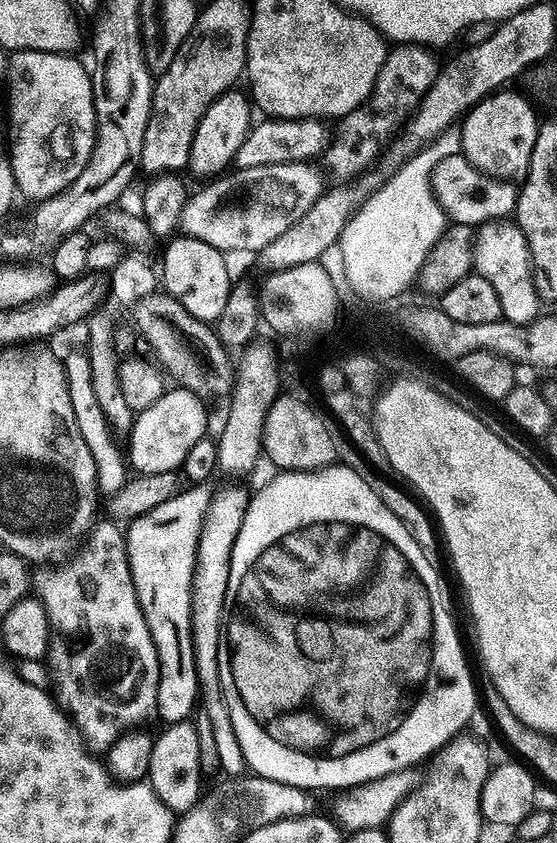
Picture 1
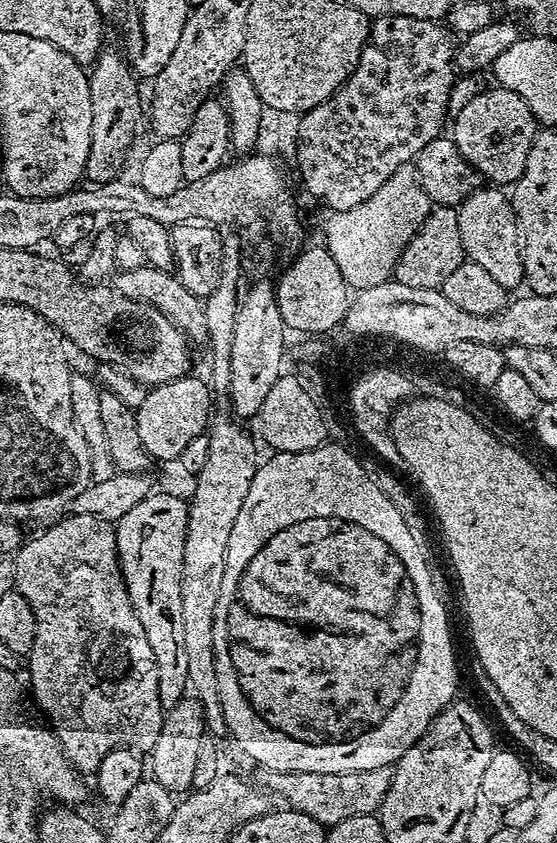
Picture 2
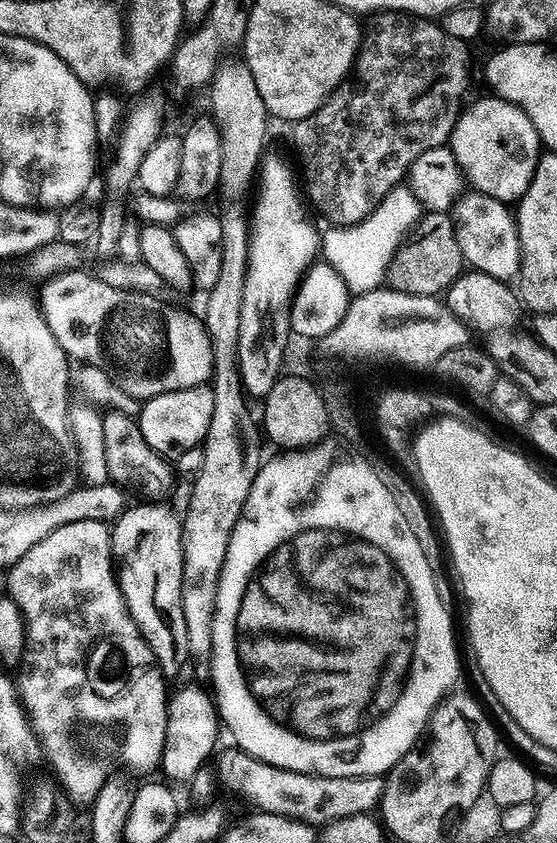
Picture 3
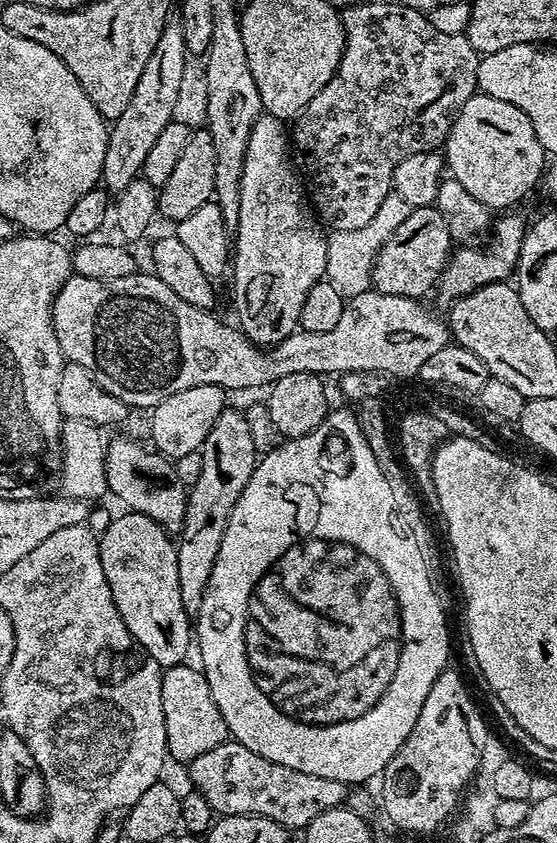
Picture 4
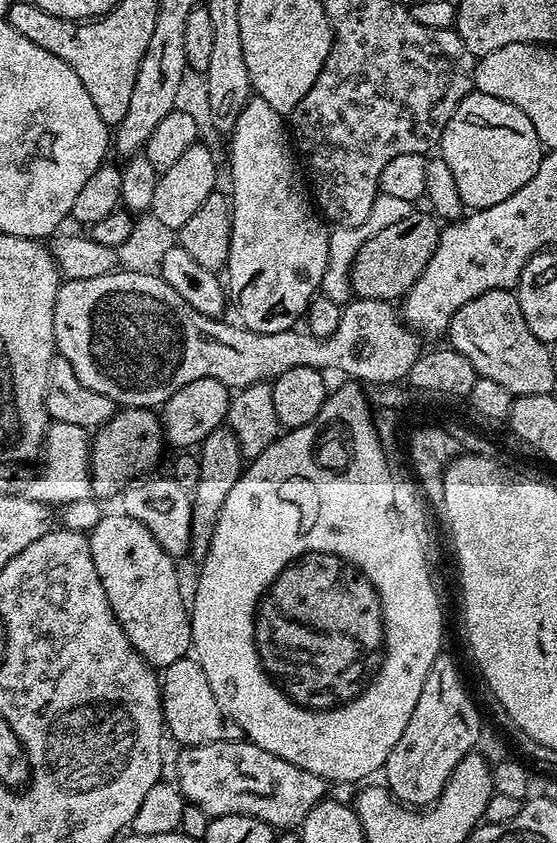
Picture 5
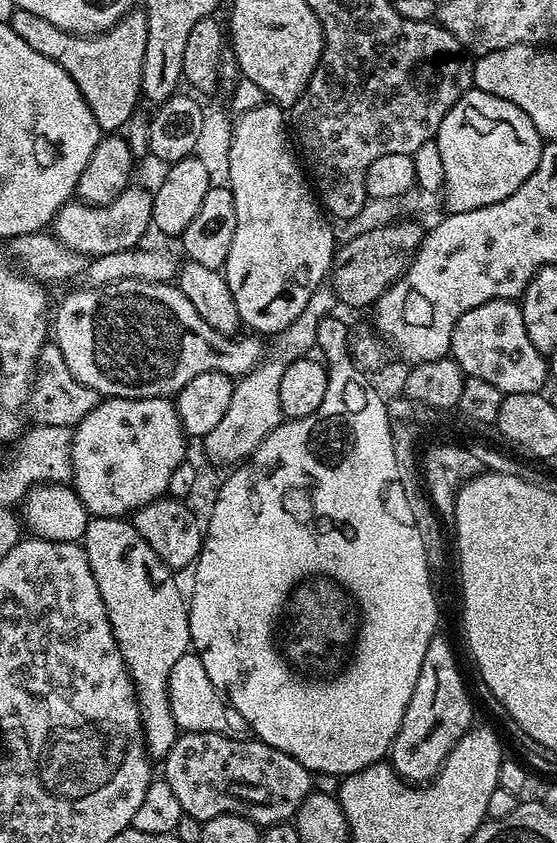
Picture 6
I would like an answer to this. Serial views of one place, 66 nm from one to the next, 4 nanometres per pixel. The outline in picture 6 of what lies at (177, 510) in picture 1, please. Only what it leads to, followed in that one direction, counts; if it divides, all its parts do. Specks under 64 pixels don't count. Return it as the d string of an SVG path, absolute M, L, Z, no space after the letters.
M119 516L89 519L82 547L88 555L90 570L94 570L98 594L102 594L114 638L136 687L148 755L153 761L163 761L178 735L168 701L170 670L190 650L192 642L185 593L184 596L180 593L172 577L173 569L167 568L162 558L154 554L150 542L127 519Z

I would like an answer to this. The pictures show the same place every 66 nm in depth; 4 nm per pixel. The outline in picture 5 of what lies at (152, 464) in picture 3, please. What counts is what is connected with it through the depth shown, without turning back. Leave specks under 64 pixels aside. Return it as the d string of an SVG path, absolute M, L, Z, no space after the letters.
M145 474L129 482L119 497L119 511L134 518L154 534L162 550L174 558L187 557L192 547L192 492L178 486L171 474Z

